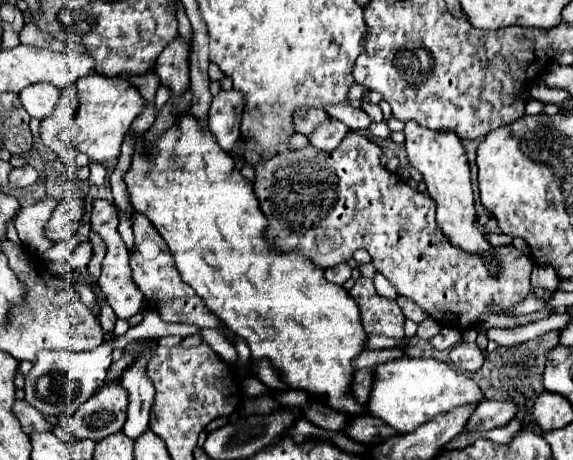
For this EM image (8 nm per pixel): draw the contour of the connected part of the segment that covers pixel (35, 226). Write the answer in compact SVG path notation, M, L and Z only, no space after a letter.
M42 198L28 208L20 208L16 214L16 230L20 240L24 242L26 248L36 250L40 254L44 254L48 248L52 248L54 244L44 236L44 222L50 218L50 214L56 208L56 200L54 198Z

